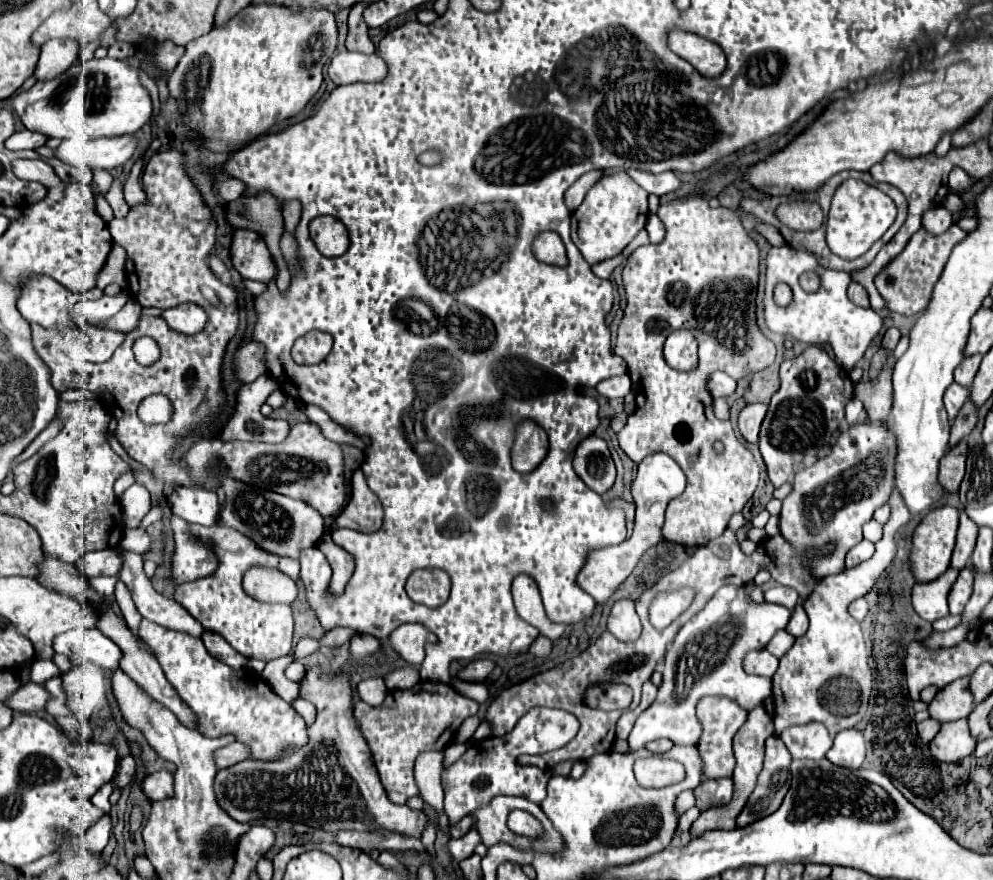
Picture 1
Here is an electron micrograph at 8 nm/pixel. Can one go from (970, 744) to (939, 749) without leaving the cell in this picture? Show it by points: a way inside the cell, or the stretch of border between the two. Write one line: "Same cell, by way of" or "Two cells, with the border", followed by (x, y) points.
Same cell, by way of (955, 742)

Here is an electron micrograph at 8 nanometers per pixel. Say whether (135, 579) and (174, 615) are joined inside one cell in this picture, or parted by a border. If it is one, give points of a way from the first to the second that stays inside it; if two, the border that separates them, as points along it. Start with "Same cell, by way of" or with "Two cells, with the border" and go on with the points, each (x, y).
Same cell, by way of (157, 598)

